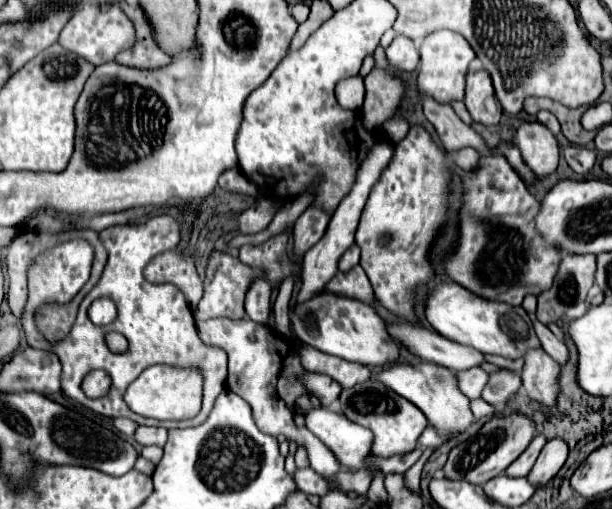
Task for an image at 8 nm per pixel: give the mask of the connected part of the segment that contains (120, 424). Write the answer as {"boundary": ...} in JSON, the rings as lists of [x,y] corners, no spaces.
{"boundary":[[[115,418],[113,425],[119,433],[125,436],[133,436],[138,428],[138,424],[129,418]]]}

